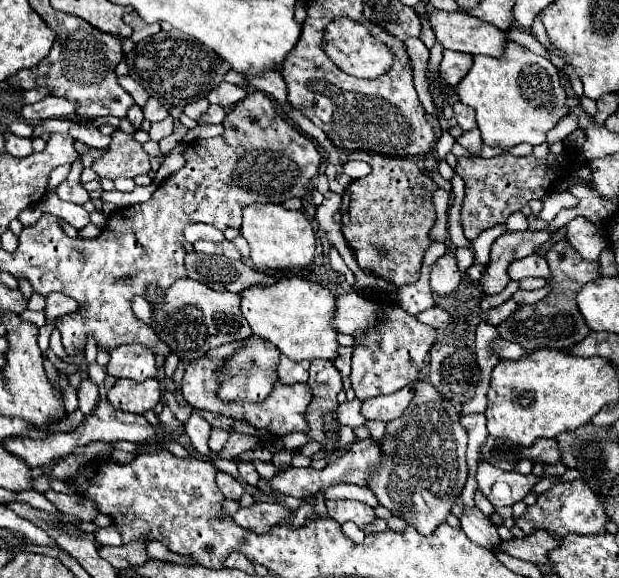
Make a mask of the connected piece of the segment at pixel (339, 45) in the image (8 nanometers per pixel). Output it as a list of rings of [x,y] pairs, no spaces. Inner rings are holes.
[[[337,17],[337,19],[333,19],[333,21],[325,27],[325,31],[323,31],[323,41],[321,41],[321,45],[323,45],[325,55],[327,55],[339,69],[343,69],[343,73],[353,75],[353,77],[377,79],[377,77],[381,77],[383,73],[387,73],[387,71],[391,69],[391,65],[393,65],[393,51],[391,51],[385,43],[377,41],[365,25],[353,21],[351,17]]]

